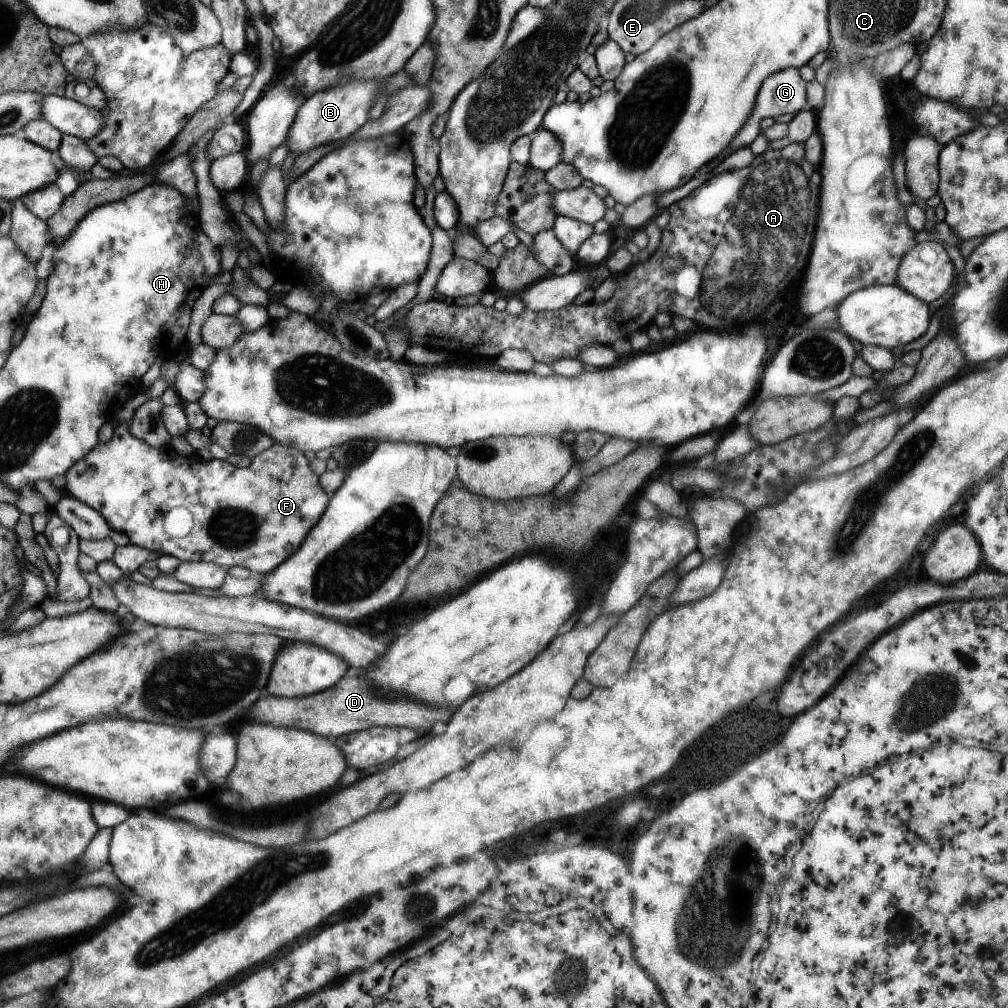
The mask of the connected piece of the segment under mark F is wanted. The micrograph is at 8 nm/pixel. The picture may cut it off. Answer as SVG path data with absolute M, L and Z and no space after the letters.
M127 421L117 423L113 430L113 437L107 442L100 442L86 458L82 458L77 464L74 464L66 472L65 476L64 491L77 500L99 510L109 521L109 524L112 525L113 530L125 533L129 537L131 544L153 552L160 552L163 555L175 556L181 561L205 561L220 564L228 569L231 566L243 566L243 568L250 570L251 573L257 573L258 575L271 572L298 549L298 546L305 540L307 533L322 517L326 506L330 502L330 495L322 489L318 476L311 470L310 462L307 461L303 452L295 447L286 447L275 443L250 459L249 466L236 467L231 466L230 460L212 459L205 461L198 458L195 453L189 456L182 456L177 454L170 445L159 448L152 447L131 432L130 424Z

